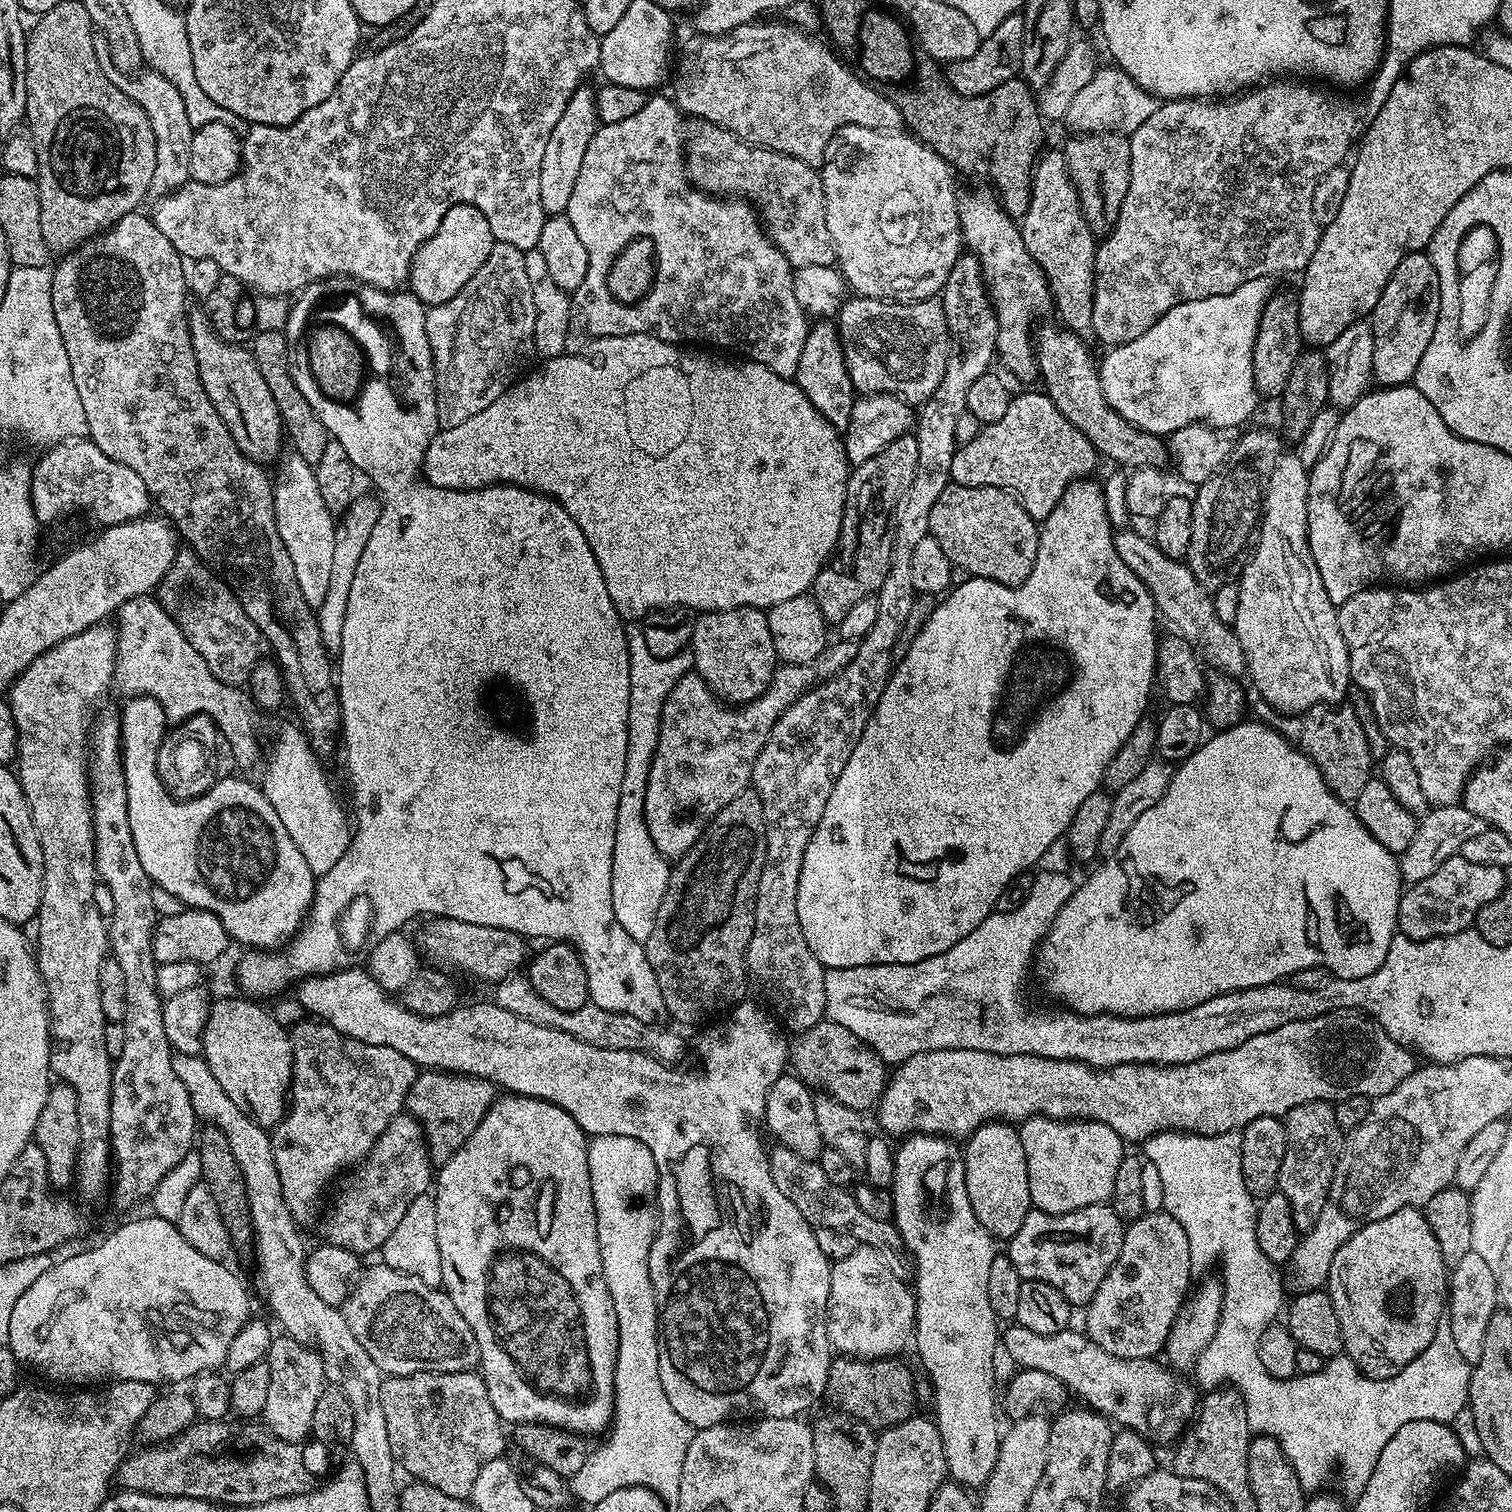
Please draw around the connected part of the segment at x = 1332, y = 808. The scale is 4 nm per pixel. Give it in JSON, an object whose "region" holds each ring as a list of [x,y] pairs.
{"region":[[[1241,722],[1232,728],[1219,729],[1215,734],[1212,734],[1216,736],[1209,735],[1201,743],[1200,748],[1194,750],[1194,754],[1190,754],[1190,758],[1179,761],[1178,767],[1173,771],[1170,786],[1166,786],[1166,794],[1162,794],[1162,799],[1155,806],[1150,806],[1150,810],[1146,810],[1139,816],[1138,822],[1134,822],[1134,826],[1130,826],[1130,830],[1126,830],[1126,838],[1122,838],[1122,842],[1118,842],[1118,850],[1114,850],[1109,856],[1103,857],[1095,865],[1097,868],[1084,881],[1079,881],[1076,884],[1075,894],[1068,899],[1062,906],[1060,913],[1053,918],[1052,925],[1048,927],[1048,933],[1042,937],[1040,947],[1035,953],[1034,968],[1037,973],[1040,971],[1040,980],[1044,983],[1045,990],[1056,999],[1053,1001],[1059,1002],[1069,1012],[1078,1012],[1081,1016],[1156,1016],[1160,1012],[1190,1010],[1210,998],[1218,998],[1227,992],[1241,992],[1243,988],[1265,988],[1268,984],[1281,983],[1291,978],[1298,970],[1306,970],[1306,966],[1323,966],[1337,980],[1366,978],[1370,974],[1374,974],[1374,970],[1378,970],[1378,966],[1382,966],[1382,962],[1390,950],[1390,942],[1398,934],[1396,919],[1400,909],[1402,879],[1397,853],[1386,850],[1386,846],[1382,846],[1382,842],[1378,842],[1370,834],[1370,830],[1366,830],[1362,826],[1362,822],[1356,817],[1355,807],[1351,803],[1339,800],[1329,790],[1322,778],[1322,774],[1318,770],[1318,766],[1314,766],[1314,762],[1310,757],[1297,747],[1293,741],[1288,740],[1283,734],[1279,733],[1271,723],[1248,723]]]}

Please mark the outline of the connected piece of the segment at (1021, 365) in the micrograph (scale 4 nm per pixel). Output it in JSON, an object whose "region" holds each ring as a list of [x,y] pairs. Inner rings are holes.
{"region":[[[991,191],[961,195],[958,214],[963,247],[978,258],[988,297],[992,299],[992,309],[996,311],[996,354],[999,363],[1004,363],[1018,379],[1035,381],[1038,376],[1034,347],[1035,320],[1047,312],[1051,313],[1054,308],[1046,278],[1038,262],[1034,262],[1030,250],[1026,250],[1019,223],[1006,215],[1000,201]]]}

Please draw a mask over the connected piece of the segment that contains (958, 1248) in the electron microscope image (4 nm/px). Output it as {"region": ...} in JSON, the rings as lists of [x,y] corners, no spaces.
{"region":[[[919,1134],[903,1137],[897,1144],[900,1145],[894,1148],[894,1178],[890,1189],[891,1221],[900,1231],[907,1255],[916,1259],[914,1348],[916,1344],[920,1364],[936,1391],[934,1419],[938,1434],[942,1434],[948,1476],[965,1489],[980,1490],[994,1470],[1002,1435],[1001,1429],[996,1429],[998,1384],[996,1388],[996,1364],[992,1361],[996,1352],[998,1356],[998,1321],[994,1310],[990,1310],[990,1298],[986,1298],[990,1262],[994,1262],[998,1248],[982,1222],[978,1222],[974,1206],[970,1206],[961,1145],[942,1136]]]}

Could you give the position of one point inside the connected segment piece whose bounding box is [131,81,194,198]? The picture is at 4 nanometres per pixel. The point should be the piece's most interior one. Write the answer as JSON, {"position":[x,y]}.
{"position":[172,128]}

